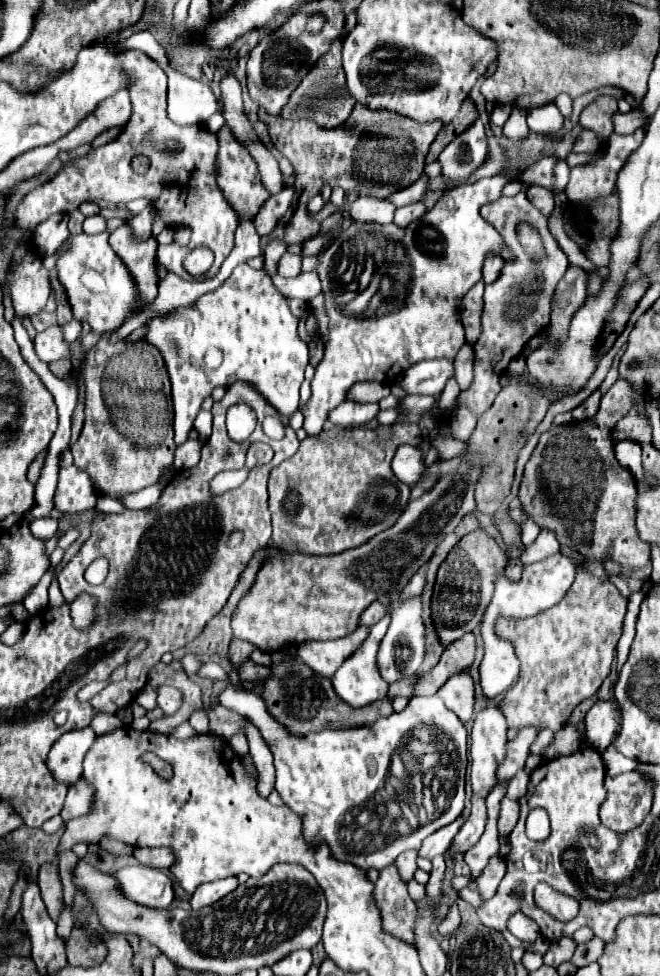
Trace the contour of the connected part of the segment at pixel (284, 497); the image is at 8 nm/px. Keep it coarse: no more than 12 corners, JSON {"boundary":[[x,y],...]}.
{"boundary":[[412,422],[330,428],[270,472],[272,544],[326,556],[388,530]]}

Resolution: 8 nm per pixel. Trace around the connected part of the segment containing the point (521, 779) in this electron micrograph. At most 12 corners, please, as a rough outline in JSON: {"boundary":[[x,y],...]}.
{"boundary":[[520,770],[508,784],[506,796],[520,800],[526,794],[528,774]]}

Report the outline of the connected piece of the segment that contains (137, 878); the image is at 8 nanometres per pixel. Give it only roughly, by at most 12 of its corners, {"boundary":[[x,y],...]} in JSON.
{"boundary":[[158,868],[116,872],[122,892],[142,906],[168,908],[172,880]]}

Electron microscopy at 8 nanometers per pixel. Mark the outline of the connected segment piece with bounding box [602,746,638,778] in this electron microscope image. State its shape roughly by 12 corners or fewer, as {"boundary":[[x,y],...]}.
{"boundary":[[612,746],[602,754],[606,776],[632,772],[638,768],[636,760],[624,758]]}

